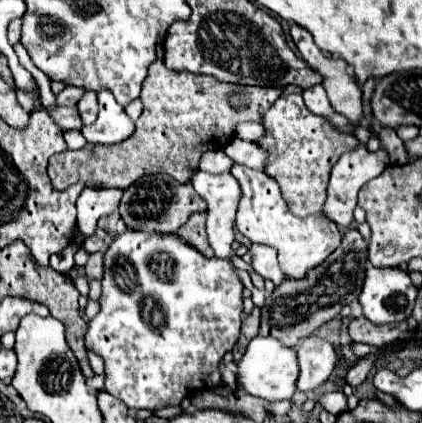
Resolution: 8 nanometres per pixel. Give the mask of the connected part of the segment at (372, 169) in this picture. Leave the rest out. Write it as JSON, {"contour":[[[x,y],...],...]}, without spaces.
{"contour":[[[360,143],[354,151],[348,151],[346,155],[342,155],[338,159],[338,163],[332,167],[332,175],[330,175],[330,185],[328,185],[328,199],[326,205],[322,209],[322,213],[326,217],[330,217],[334,223],[342,225],[342,227],[350,227],[354,223],[354,209],[358,205],[358,191],[364,183],[368,183],[370,179],[378,177],[386,167],[390,165],[388,161],[388,153],[386,151],[368,151],[364,143]]]}

